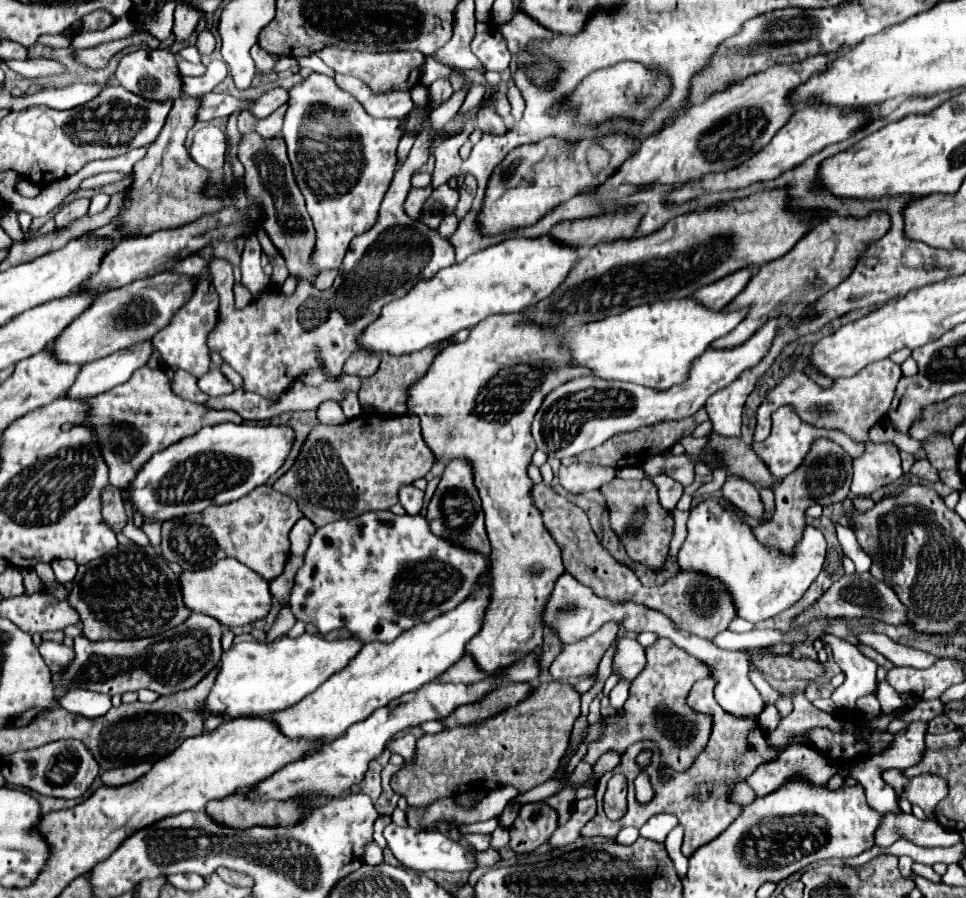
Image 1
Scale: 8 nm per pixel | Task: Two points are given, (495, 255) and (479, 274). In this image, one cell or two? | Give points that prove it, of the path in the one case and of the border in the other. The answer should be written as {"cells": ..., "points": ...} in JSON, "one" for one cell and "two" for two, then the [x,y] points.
{"cells":"one","points":[[491,267]]}

